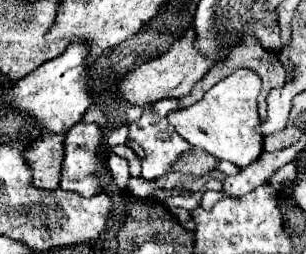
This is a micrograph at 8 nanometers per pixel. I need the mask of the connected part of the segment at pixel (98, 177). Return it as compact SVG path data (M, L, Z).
M79 122L77 126L73 126L73 130L69 130L65 134L65 142L63 142L65 158L61 164L61 180L59 180L61 190L77 192L81 196L93 196L93 194L101 192L101 188L111 182L109 172L105 170L105 164L97 158L99 144L101 144L101 128L97 124Z

